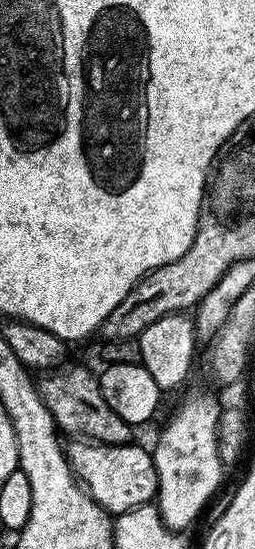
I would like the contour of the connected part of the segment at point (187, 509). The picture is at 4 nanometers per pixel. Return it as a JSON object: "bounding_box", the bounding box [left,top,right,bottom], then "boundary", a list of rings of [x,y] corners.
{"bounding_box":[152,390,224,532],"boundary":[[[194,390],[178,406],[170,423],[158,438],[158,447],[152,453],[158,473],[156,505],[162,522],[170,530],[186,532],[198,518],[198,513],[210,502],[210,497],[222,482],[224,467],[218,459],[216,431],[223,407],[206,390]]]}

